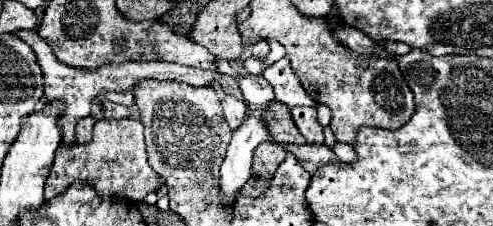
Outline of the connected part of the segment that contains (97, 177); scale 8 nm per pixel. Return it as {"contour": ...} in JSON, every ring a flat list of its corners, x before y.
{"contour":[[103,119,95,123,93,139,85,145,61,145,57,149,51,175,45,181,45,200,63,193,71,183,91,183,99,195,127,197,131,201,145,201,147,193,163,187,163,177,157,175,147,163,143,141,143,125,137,119]]}

